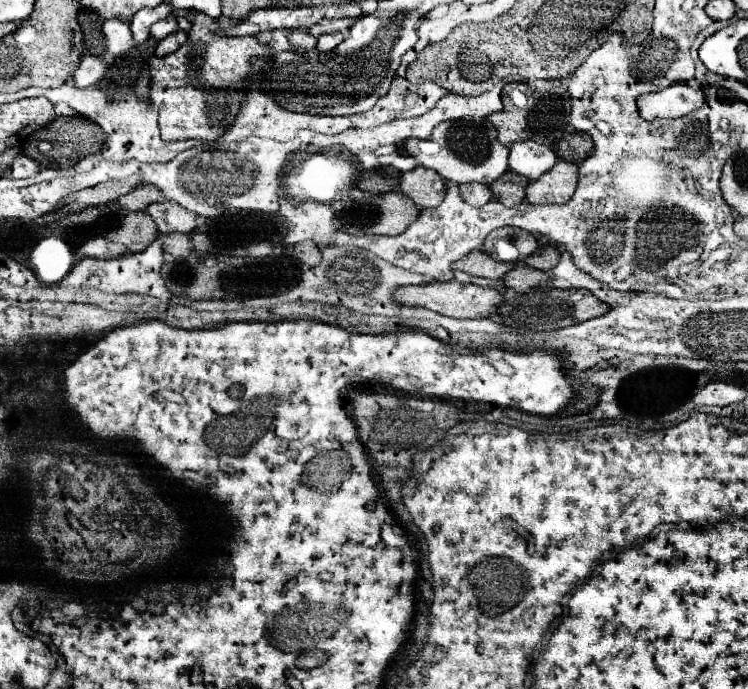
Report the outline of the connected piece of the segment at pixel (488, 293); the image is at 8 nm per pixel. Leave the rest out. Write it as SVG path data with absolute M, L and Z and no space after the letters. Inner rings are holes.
M430 282L422 286L400 286L392 292L394 302L410 308L428 308L432 312L450 316L450 318L488 318L496 312L496 306L502 304L502 296L492 288L480 288L474 284L454 282Z

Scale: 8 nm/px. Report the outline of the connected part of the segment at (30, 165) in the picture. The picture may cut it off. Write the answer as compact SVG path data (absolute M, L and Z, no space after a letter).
M20 154L12 164L12 178L30 178L40 172L40 164L24 154Z

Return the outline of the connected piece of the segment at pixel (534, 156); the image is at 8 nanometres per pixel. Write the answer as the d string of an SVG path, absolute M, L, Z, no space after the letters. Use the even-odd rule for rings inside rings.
M532 140L516 142L508 150L508 166L510 166L510 170L520 174L520 176L526 176L528 180L540 178L556 162L558 162L558 158L548 146L536 144Z

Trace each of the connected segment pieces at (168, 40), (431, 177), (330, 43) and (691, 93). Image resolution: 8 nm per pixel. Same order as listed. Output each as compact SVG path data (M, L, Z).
M182 30L172 32L170 36L166 36L164 40L158 42L158 46L156 46L156 56L168 56L168 54L176 52L176 50L182 46L182 42L186 42L186 38L188 38L188 34L182 32Z
M422 166L404 172L400 176L400 184L398 190L406 196L410 196L410 200L414 200L418 210L426 210L426 208L434 208L440 206L440 202L444 200L446 188L444 190L434 190L434 182L438 182L440 176L436 172L430 172Z
M334 32L334 34L324 34L324 36L320 36L318 38L318 50L320 52L330 52L334 46L338 46L340 42L344 40L344 36L340 34L340 32Z
M672 84L666 90L654 94L642 94L638 98L638 112L644 120L656 118L682 118L704 104L704 94L700 88L690 88L688 84Z

